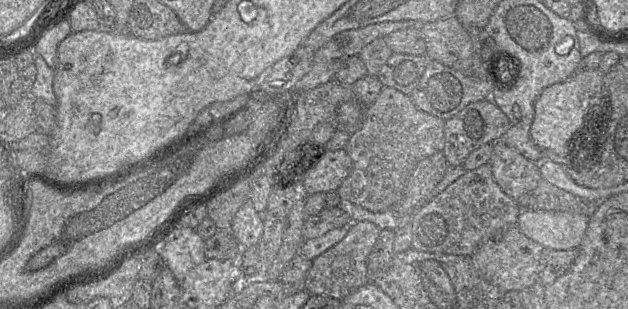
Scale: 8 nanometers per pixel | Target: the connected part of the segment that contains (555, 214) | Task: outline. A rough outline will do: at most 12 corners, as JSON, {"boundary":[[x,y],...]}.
{"boundary":[[522,210],[518,227],[545,249],[577,249],[589,217]]}

